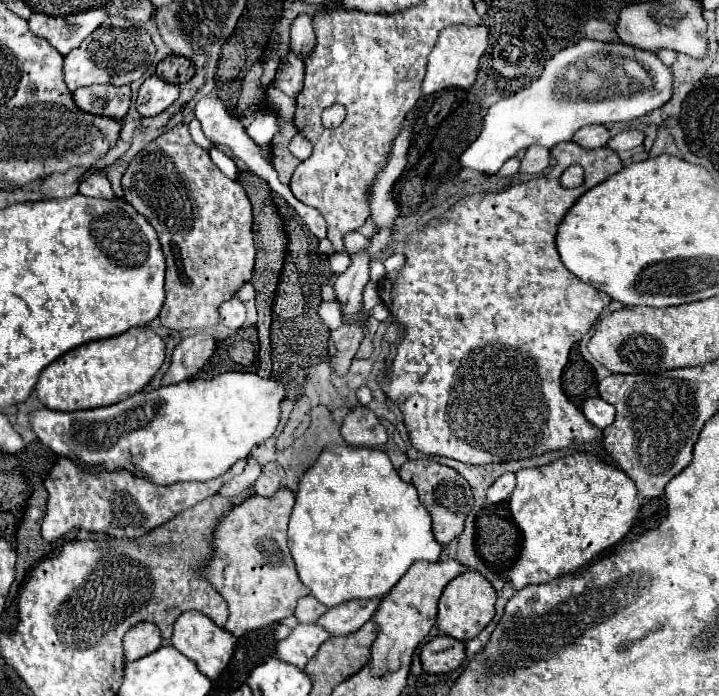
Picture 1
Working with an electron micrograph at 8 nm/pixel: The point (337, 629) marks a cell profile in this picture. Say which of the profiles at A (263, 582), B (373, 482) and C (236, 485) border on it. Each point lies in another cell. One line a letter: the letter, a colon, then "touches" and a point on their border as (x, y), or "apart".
A: apart
B: touches (354, 599)
C: apart

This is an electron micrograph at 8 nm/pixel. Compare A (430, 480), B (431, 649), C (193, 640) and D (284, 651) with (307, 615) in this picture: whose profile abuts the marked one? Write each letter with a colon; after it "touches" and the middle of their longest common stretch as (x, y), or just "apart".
A: apart
B: apart
C: apart
D: touches (308, 623)

